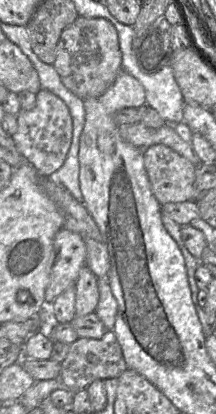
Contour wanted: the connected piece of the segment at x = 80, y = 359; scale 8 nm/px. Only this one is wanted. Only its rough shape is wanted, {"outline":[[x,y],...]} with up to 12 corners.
{"outline":[[116,335],[78,338],[61,363],[71,392],[118,378],[127,365]]}

